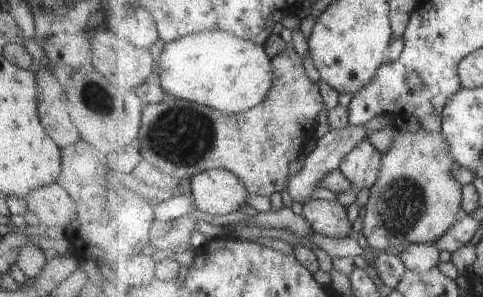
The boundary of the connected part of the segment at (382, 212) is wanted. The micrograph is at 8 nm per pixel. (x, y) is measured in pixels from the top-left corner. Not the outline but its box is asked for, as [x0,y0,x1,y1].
[362,114,463,251]

